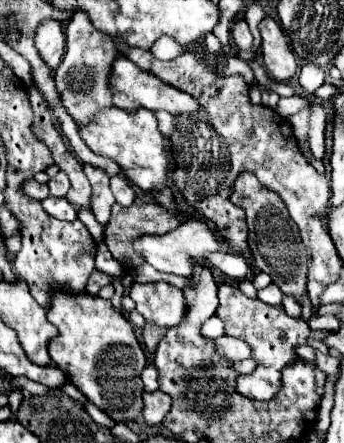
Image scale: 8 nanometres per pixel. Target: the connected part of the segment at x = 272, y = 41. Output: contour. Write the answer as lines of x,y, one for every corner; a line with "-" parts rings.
272,17
262,19
258,27
262,35
262,45
260,45
262,61
268,75
274,81
288,81
296,73
296,59
288,45
288,39
284,37
280,25

